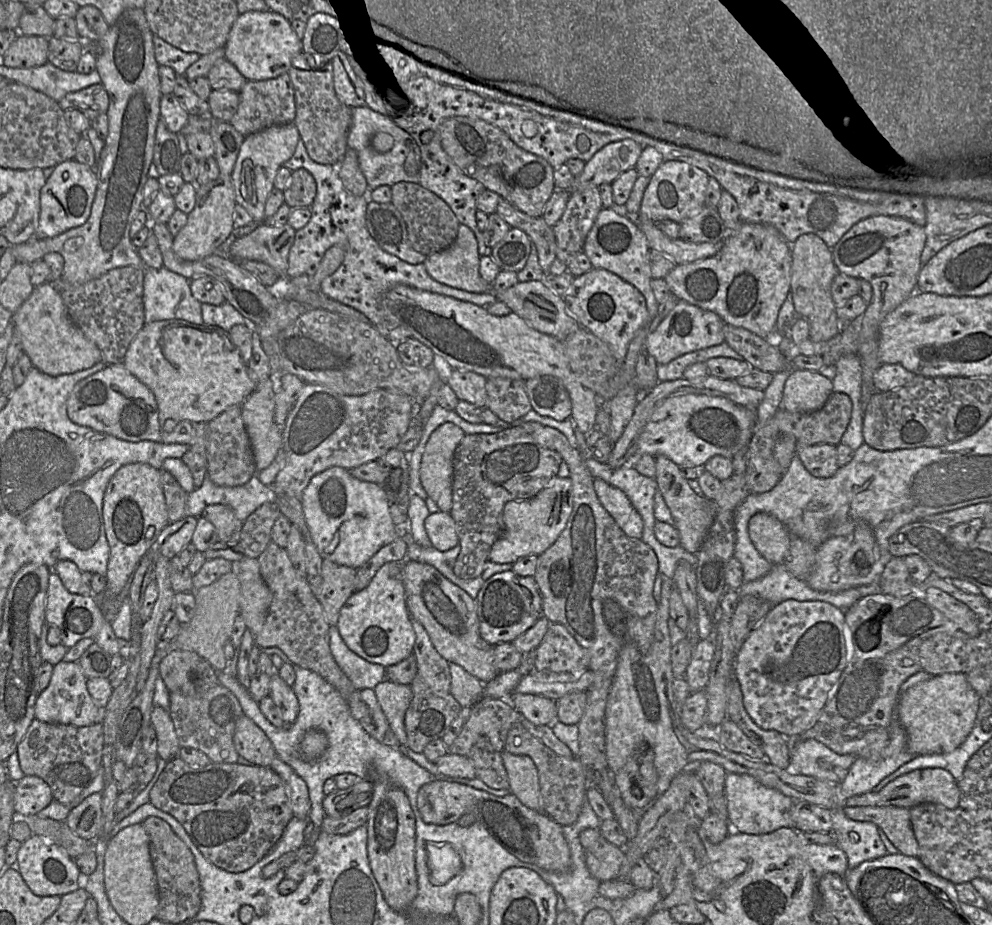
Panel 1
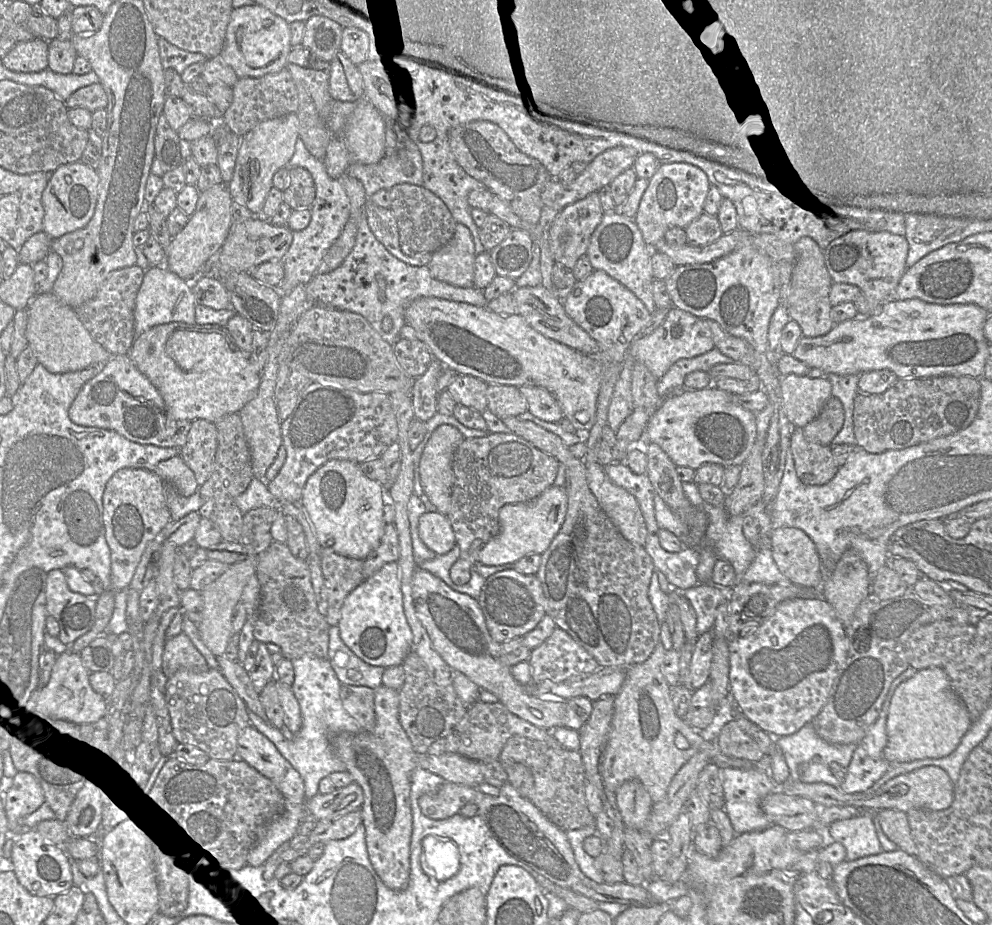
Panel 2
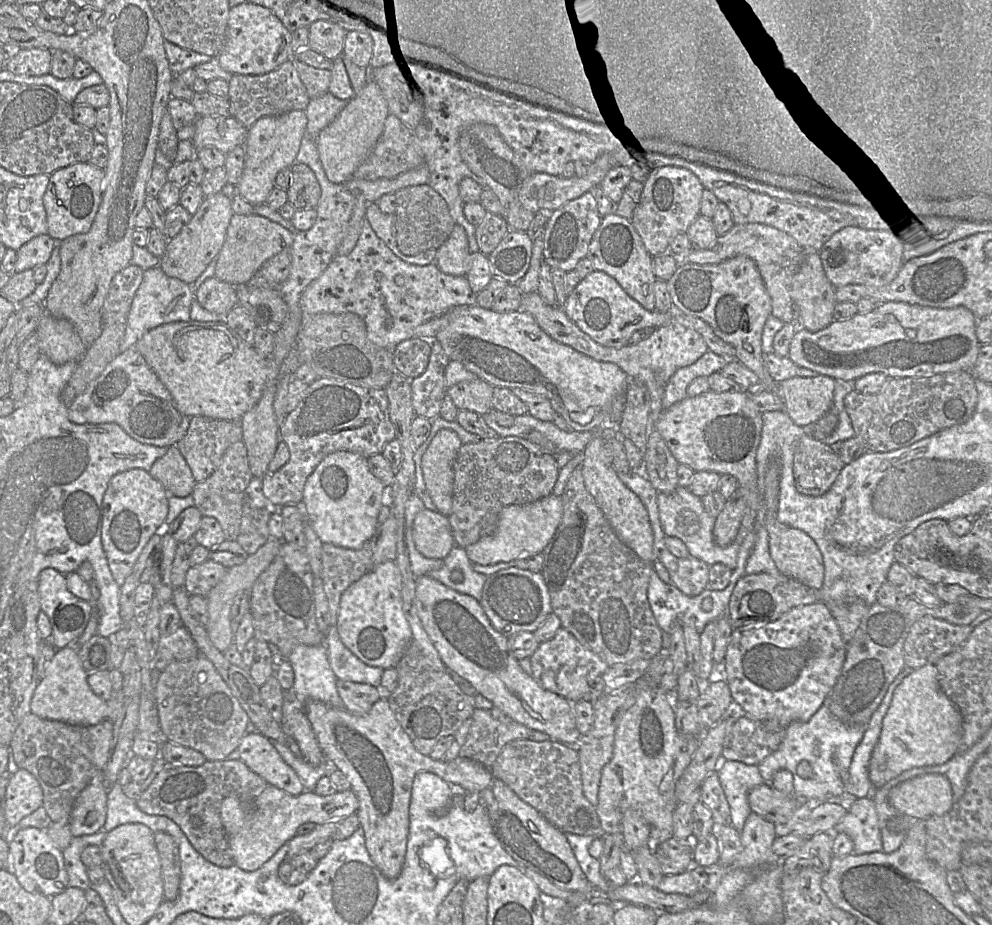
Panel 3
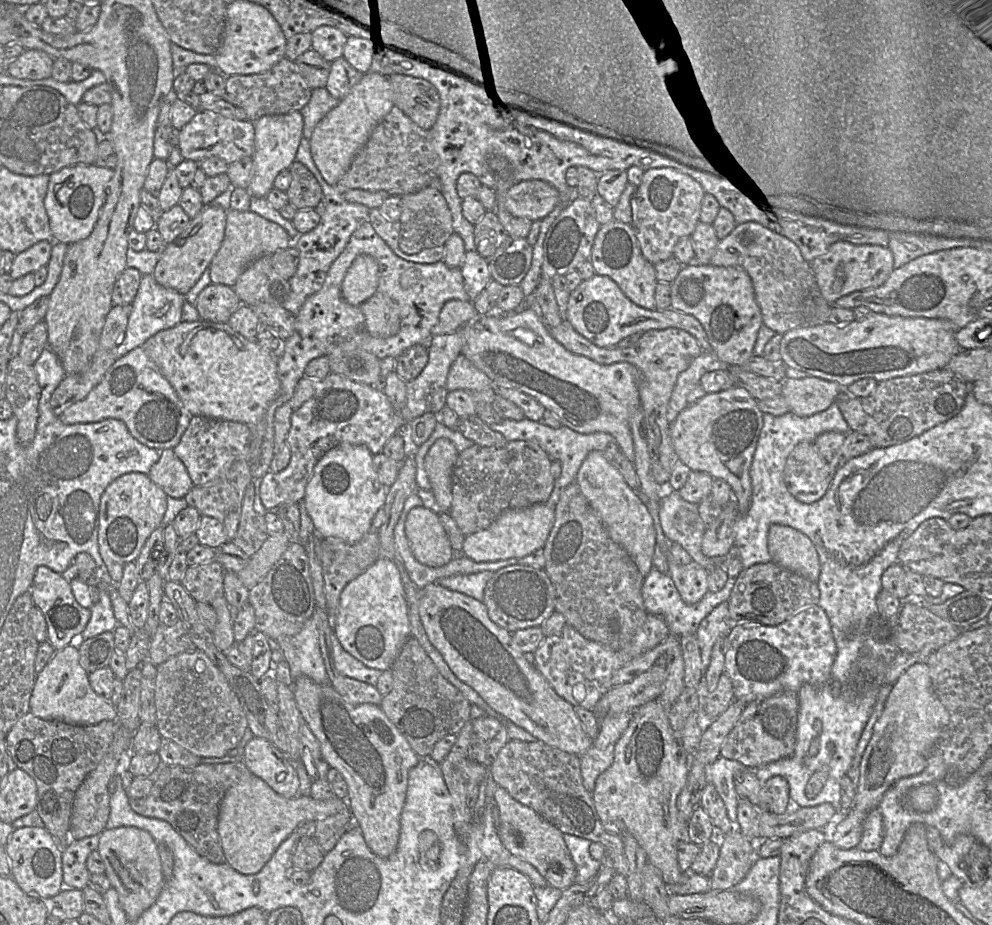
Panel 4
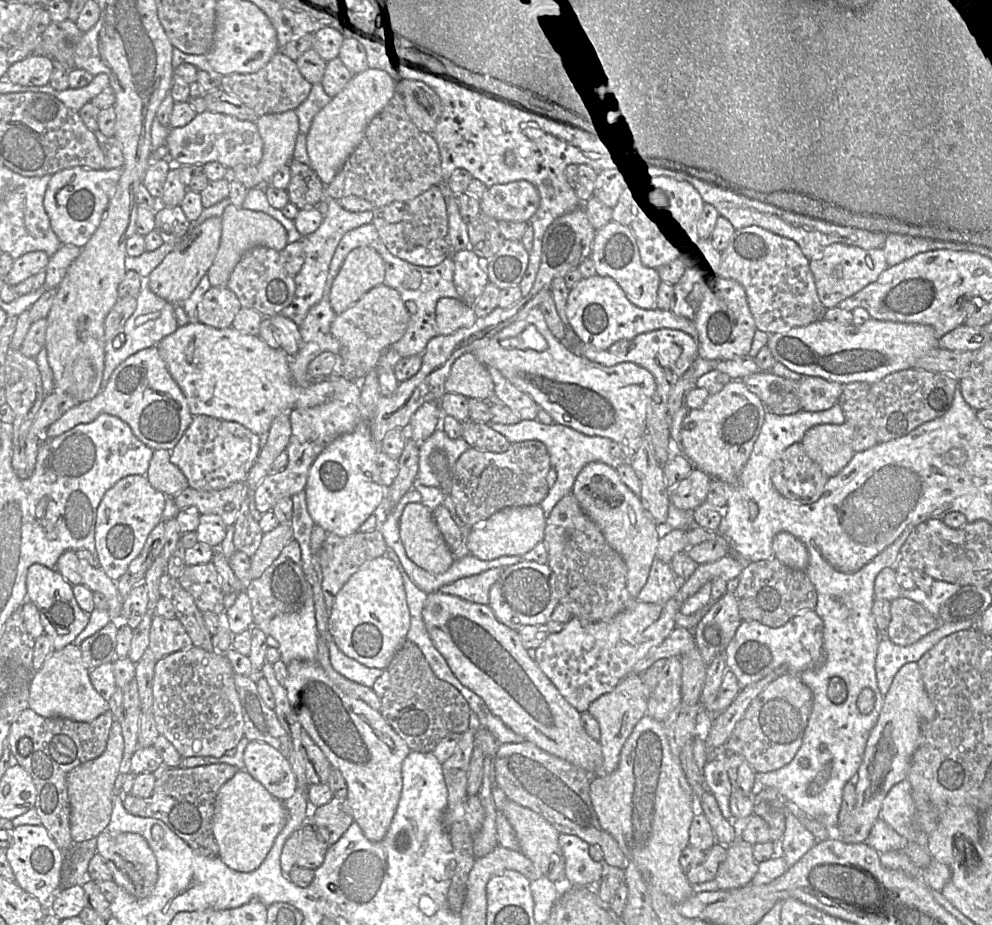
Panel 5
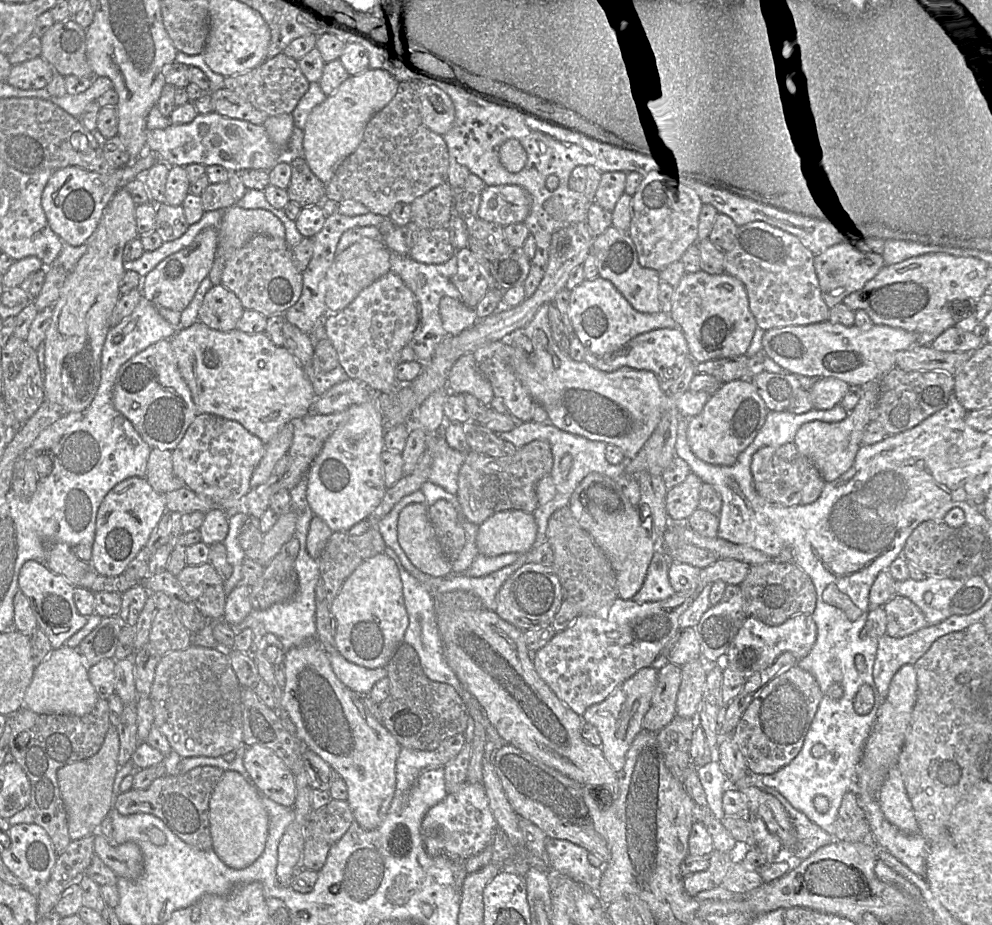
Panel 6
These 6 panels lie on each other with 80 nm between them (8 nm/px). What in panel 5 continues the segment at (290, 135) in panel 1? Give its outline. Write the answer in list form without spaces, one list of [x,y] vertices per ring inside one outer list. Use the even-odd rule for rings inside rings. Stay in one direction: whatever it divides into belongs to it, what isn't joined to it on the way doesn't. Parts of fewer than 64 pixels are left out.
[[[293,110],[260,116],[256,125],[263,141],[263,155],[257,169],[262,186],[270,185],[275,173],[289,165],[299,132],[298,116]]]

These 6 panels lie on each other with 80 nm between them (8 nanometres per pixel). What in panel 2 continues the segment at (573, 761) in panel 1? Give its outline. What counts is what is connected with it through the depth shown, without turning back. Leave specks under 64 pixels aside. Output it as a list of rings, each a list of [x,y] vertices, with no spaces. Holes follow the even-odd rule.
[[[514,735],[506,741],[498,760],[501,764],[521,763],[531,770],[534,786],[527,799],[557,827],[568,831],[595,825],[584,795],[585,771],[578,751],[552,748],[545,742]]]

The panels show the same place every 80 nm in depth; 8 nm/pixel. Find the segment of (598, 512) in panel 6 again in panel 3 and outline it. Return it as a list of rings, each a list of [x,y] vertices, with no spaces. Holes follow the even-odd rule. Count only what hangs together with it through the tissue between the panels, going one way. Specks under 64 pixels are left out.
[[[594,435],[584,450],[582,475],[585,487],[606,516],[618,538],[641,559],[653,562],[654,538],[647,510],[639,497],[620,480],[612,465],[602,460],[601,449],[605,442],[603,437]]]

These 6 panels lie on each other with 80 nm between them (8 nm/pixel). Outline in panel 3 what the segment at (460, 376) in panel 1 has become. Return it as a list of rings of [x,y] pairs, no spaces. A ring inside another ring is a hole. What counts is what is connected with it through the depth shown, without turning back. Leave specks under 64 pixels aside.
[[[482,379],[459,382],[447,390],[459,410],[469,410],[480,415],[492,408],[494,387]]]

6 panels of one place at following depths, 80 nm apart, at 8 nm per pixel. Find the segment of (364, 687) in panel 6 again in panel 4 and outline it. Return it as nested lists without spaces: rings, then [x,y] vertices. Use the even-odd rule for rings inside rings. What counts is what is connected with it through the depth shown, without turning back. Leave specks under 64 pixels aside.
[[[334,628],[331,630],[330,640],[333,665],[340,674],[373,686],[377,684],[381,670],[369,668],[349,654],[340,644]]]

